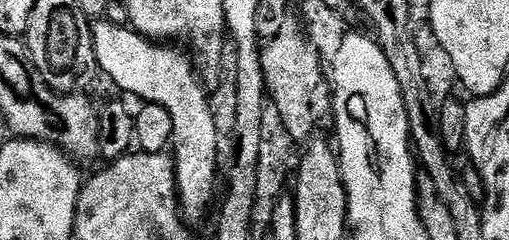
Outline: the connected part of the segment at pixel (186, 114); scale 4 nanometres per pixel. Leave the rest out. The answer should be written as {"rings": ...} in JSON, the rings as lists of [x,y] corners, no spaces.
{"rings":[[[105,18],[95,19],[90,33],[99,73],[103,77],[106,75],[120,91],[127,92],[130,96],[139,96],[139,101],[147,104],[164,106],[164,110],[168,110],[168,114],[172,116],[172,126],[174,127],[172,159],[174,177],[178,183],[180,215],[183,221],[190,223],[191,220],[194,224],[200,223],[210,208],[210,199],[214,196],[214,179],[217,176],[219,179],[220,176],[220,148],[218,152],[218,124],[214,121],[214,112],[210,109],[210,100],[206,97],[205,90],[198,85],[198,80],[194,77],[196,68],[191,57],[181,47],[167,46],[162,42],[151,42],[145,36],[139,36],[129,27],[121,28],[108,22]]]}

